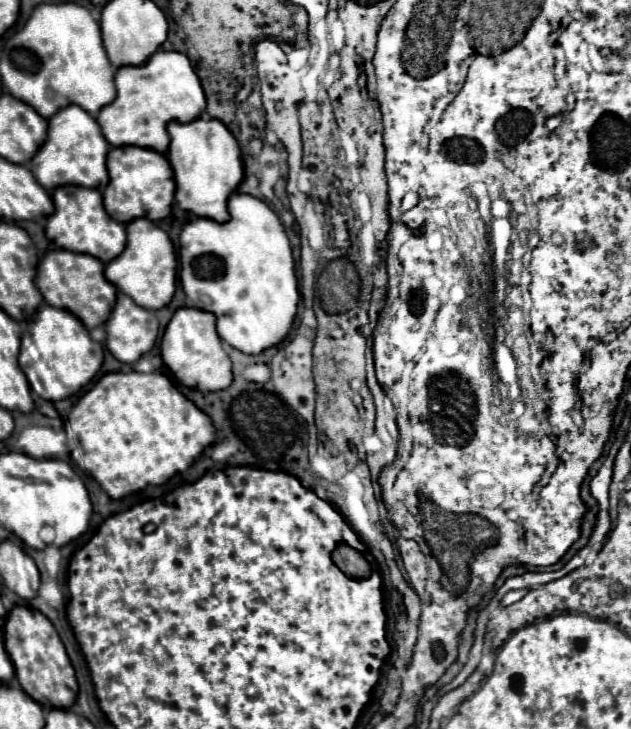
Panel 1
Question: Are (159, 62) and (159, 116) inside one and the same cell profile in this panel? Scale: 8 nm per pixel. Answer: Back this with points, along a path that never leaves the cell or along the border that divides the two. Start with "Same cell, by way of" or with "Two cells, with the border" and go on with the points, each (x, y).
Same cell, by way of (167, 77)

